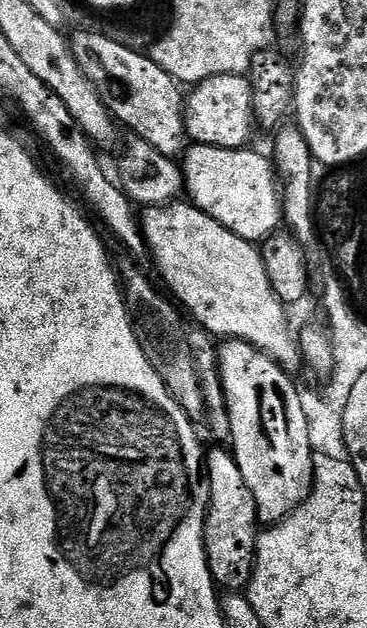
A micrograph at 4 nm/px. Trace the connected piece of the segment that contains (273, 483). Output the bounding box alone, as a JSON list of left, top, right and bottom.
[217,339,315,526]

